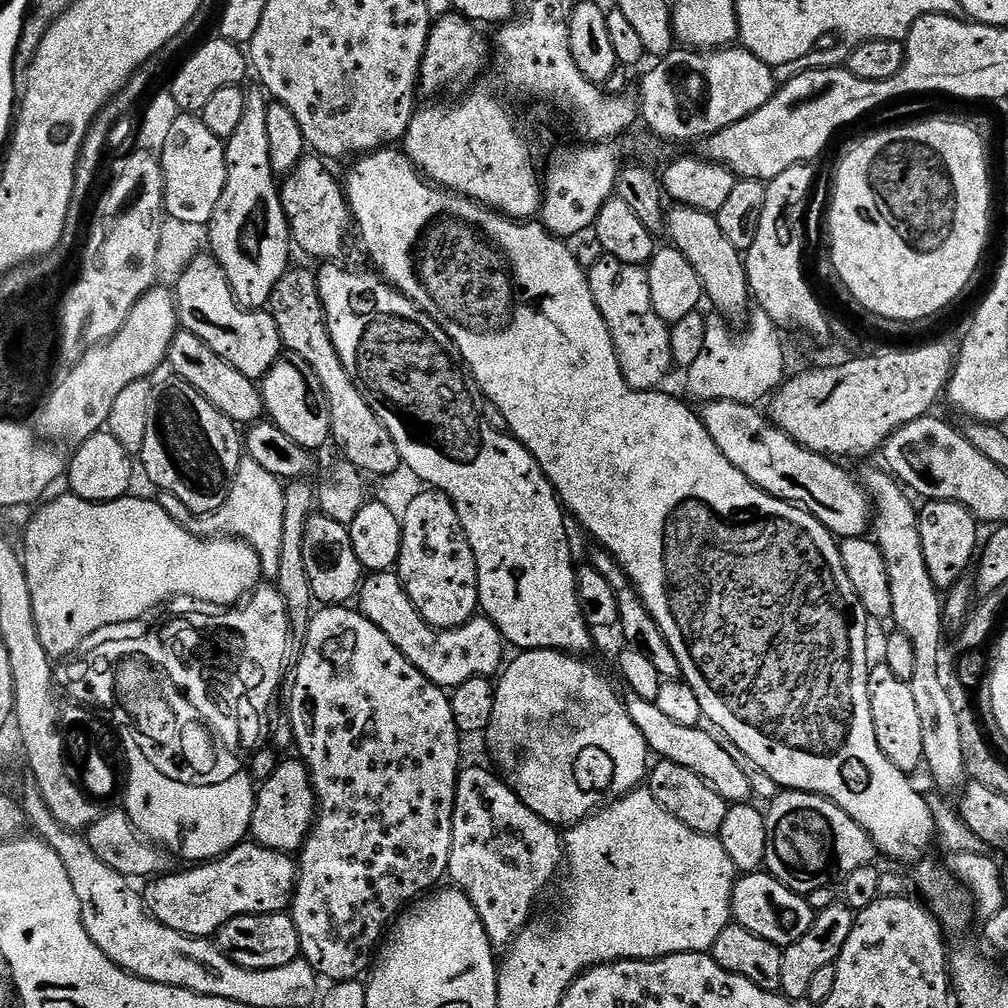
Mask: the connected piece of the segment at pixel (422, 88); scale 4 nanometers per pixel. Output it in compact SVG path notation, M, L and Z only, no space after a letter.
M449 14L433 23L432 31L428 33L426 54L420 67L419 91L436 98L439 92L448 92L455 84L468 84L476 80L484 72L484 67L490 64L490 44L484 41L484 36L473 21L459 14Z

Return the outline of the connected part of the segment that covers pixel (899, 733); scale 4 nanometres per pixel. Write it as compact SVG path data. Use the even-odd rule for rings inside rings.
M873 663L868 670L868 693L870 714L874 718L874 734L878 734L878 746L882 754L886 754L886 758L890 758L898 770L915 773L915 768L924 764L922 722L908 681L898 678L898 674L894 674L888 664Z

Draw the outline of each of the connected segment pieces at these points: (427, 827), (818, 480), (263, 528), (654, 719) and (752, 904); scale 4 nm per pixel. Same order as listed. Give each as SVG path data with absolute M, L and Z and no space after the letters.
M324 606L313 611L312 620L308 624L308 636L304 640L304 649L291 680L292 699L287 705L286 715L293 719L293 738L295 747L300 747L299 759L312 775L318 815L316 823L312 825L312 833L308 835L308 840L298 853L296 893L292 896L290 915L294 926L298 926L300 955L316 971L317 976L328 982L360 980L371 969L374 949L383 941L393 921L410 902L435 889L441 883L439 880L445 879L452 845L456 778L462 771L462 733L454 722L449 693L426 679L405 658L402 650L398 650L398 646L394 646L394 642L390 642L390 638L386 638L386 634L382 634L382 630L374 626L374 622L370 622L370 618L366 618L363 612L352 606Z
M710 401L699 409L698 415L706 426L710 438L714 438L718 450L722 450L726 459L738 470L742 470L742 474L746 474L746 478L750 478L752 484L758 485L771 496L805 508L814 518L818 518L818 522L826 525L828 531L837 538L864 536L874 520L874 505L863 483L857 477L855 480L846 469L839 468L836 465L839 463L835 459L803 448L801 444L794 442L780 428L777 428L765 413L763 416L762 413L755 411L758 410L753 405L742 402Z
M241 459L238 474L232 483L230 494L216 512L201 518L169 492L160 492L158 503L174 522L178 522L190 534L205 538L235 538L244 540L256 551L260 559L260 570L265 577L278 574L278 554L282 550L282 506L284 505L284 484L270 470L262 470L258 462Z
M629 695L626 700L628 706L628 719L632 727L642 730L647 751L657 752L655 755L661 760L678 762L678 766L686 766L686 770L694 770L698 778L702 778L722 798L728 800L729 805L742 804L753 799L750 778L746 778L746 770L730 758L728 748L723 744L714 742L706 730L698 726L682 726L679 722L658 710L655 700L647 700L636 695Z
M767 871L749 872L737 879L732 891L732 920L750 930L750 934L758 934L758 938L766 938L766 942L774 942L783 950L810 930L813 919L807 899L775 880Z

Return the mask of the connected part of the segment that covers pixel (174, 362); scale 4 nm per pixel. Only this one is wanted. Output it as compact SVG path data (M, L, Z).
M183 330L177 331L174 342L170 344L166 364L169 369L172 367L176 371L173 373L179 379L194 386L194 390L198 390L202 398L210 401L237 426L251 426L265 415L264 394L258 387L257 381L246 378L242 370L234 370L234 366L230 366L226 358L214 354L214 350L210 350L210 346L202 342L202 338Z

